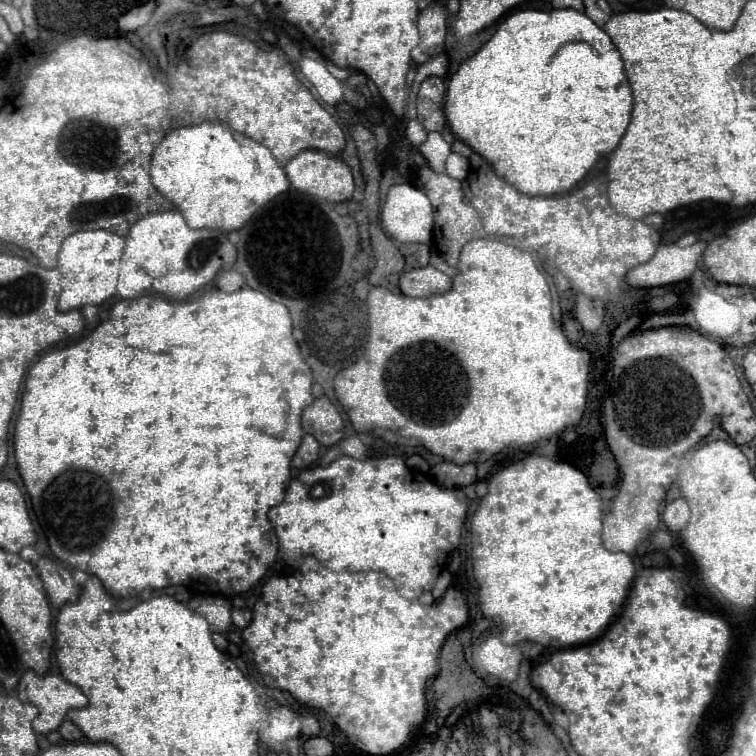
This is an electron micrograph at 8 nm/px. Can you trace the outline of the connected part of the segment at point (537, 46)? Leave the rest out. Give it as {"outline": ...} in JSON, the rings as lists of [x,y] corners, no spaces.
{"outline":[[[572,8],[553,9],[550,11],[518,9],[499,23],[492,40],[488,40],[474,58],[462,62],[460,68],[447,83],[444,114],[450,131],[456,138],[458,137],[459,140],[468,144],[473,152],[480,154],[482,158],[486,158],[500,178],[504,178],[516,190],[520,190],[520,192],[530,196],[554,196],[571,191],[577,186],[578,182],[583,180],[602,156],[608,156],[618,146],[618,142],[622,140],[622,136],[626,134],[626,128],[630,124],[630,114],[632,114],[632,88],[630,86],[624,86],[624,90],[622,90],[622,86],[598,86],[598,90],[594,90],[594,86],[582,86],[582,80],[576,82],[576,84],[570,84],[570,82],[550,82],[548,66],[550,66],[554,54],[564,44],[570,44],[570,42],[586,42],[594,50],[598,50],[598,54],[606,54],[606,52],[614,50],[614,44],[612,44],[610,36],[602,28],[598,28],[584,12],[578,12],[578,10],[572,10]]]}

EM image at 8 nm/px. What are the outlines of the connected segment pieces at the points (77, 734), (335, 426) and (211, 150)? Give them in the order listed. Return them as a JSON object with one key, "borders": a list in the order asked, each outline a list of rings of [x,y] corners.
{"borders":[[[[68,718],[60,724],[58,732],[60,732],[60,736],[62,736],[64,740],[82,740],[82,738],[84,738],[84,734],[80,732],[80,728],[78,728],[76,724],[72,724]]],[[[326,396],[314,400],[314,404],[302,412],[302,428],[322,446],[338,444],[344,434],[342,416]]],[[[222,122],[180,126],[166,134],[152,154],[150,176],[162,196],[172,200],[192,228],[240,228],[258,208],[290,188],[284,166],[256,140],[232,134]]]]}

